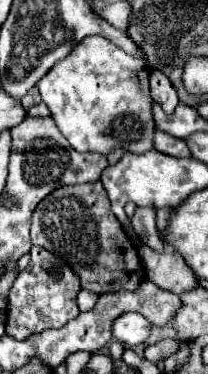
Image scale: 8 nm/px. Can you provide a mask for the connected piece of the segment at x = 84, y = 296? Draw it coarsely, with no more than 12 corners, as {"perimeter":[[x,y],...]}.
{"perimeter":[[80,291],[80,311],[92,309],[98,301],[98,293]]}

